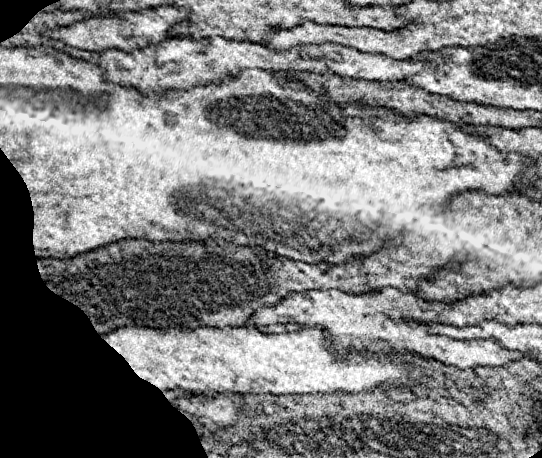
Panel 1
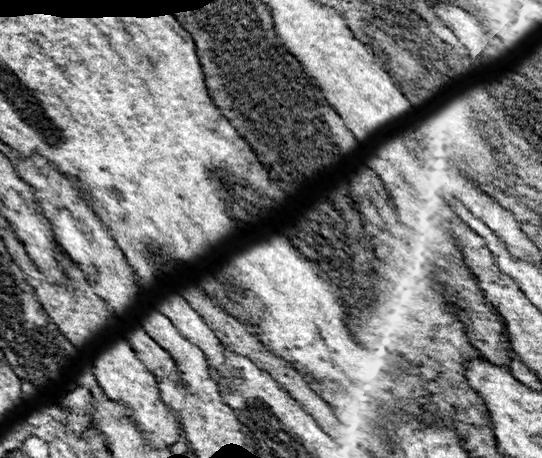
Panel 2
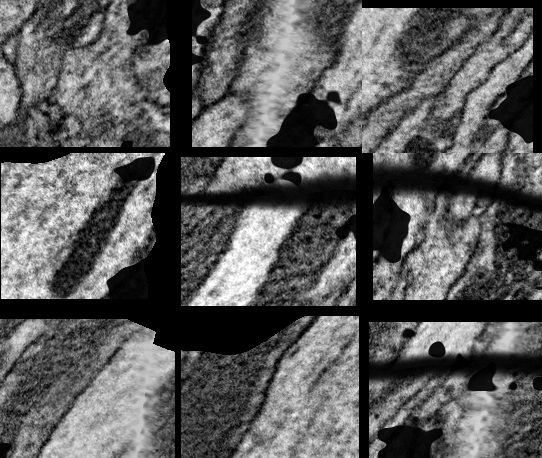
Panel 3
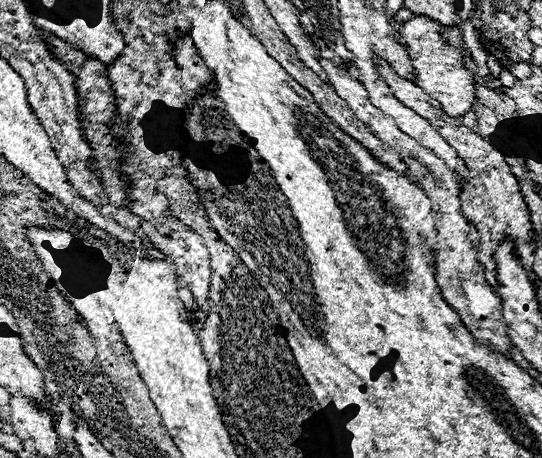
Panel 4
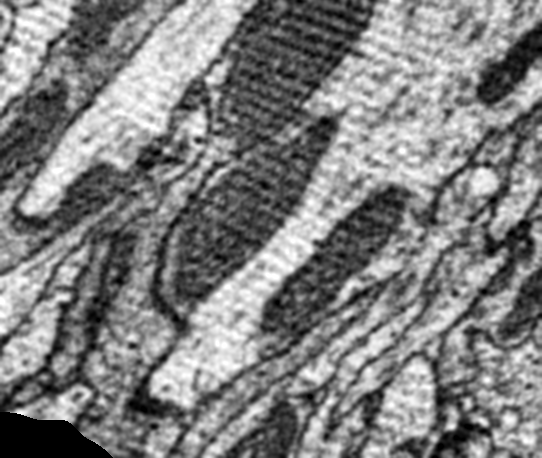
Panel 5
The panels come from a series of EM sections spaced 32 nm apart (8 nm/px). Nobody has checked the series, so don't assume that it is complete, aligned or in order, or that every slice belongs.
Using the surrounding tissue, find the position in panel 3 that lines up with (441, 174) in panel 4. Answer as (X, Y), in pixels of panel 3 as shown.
(382, 293)

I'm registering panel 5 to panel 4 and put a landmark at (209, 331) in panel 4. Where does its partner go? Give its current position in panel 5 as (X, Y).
(214, 83)

